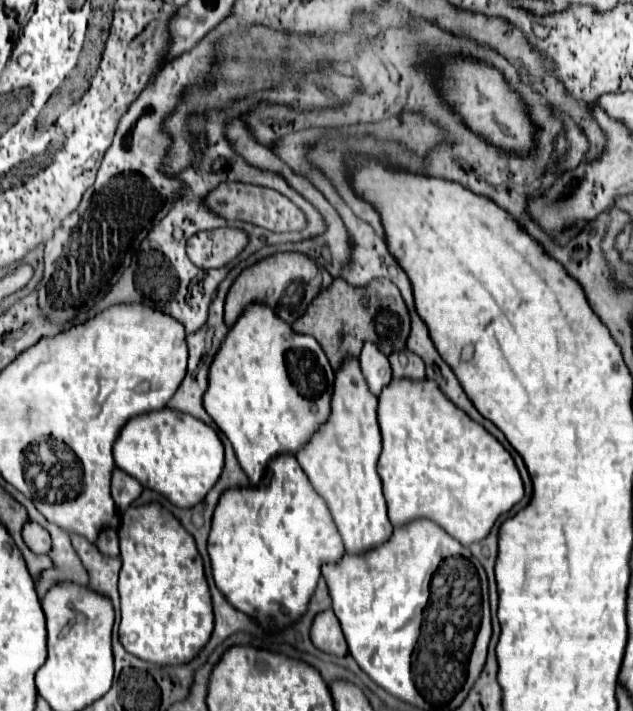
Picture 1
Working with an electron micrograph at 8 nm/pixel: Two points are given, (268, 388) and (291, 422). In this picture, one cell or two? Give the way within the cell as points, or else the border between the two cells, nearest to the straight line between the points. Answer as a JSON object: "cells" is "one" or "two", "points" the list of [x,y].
{"cells":"one","points":[[277,405],[276,424]]}

